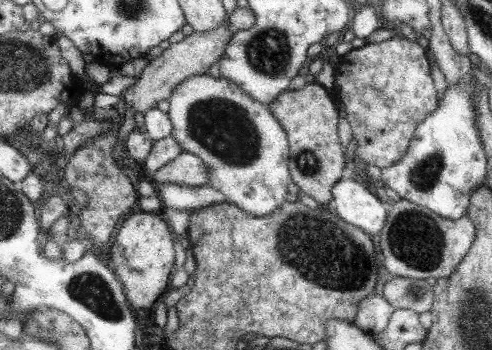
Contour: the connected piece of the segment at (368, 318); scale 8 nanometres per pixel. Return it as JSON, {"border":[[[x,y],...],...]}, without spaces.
{"border":[[[371,294],[359,303],[352,323],[362,331],[377,334],[386,328],[395,309],[388,304],[387,300],[384,300],[384,297]]]}

